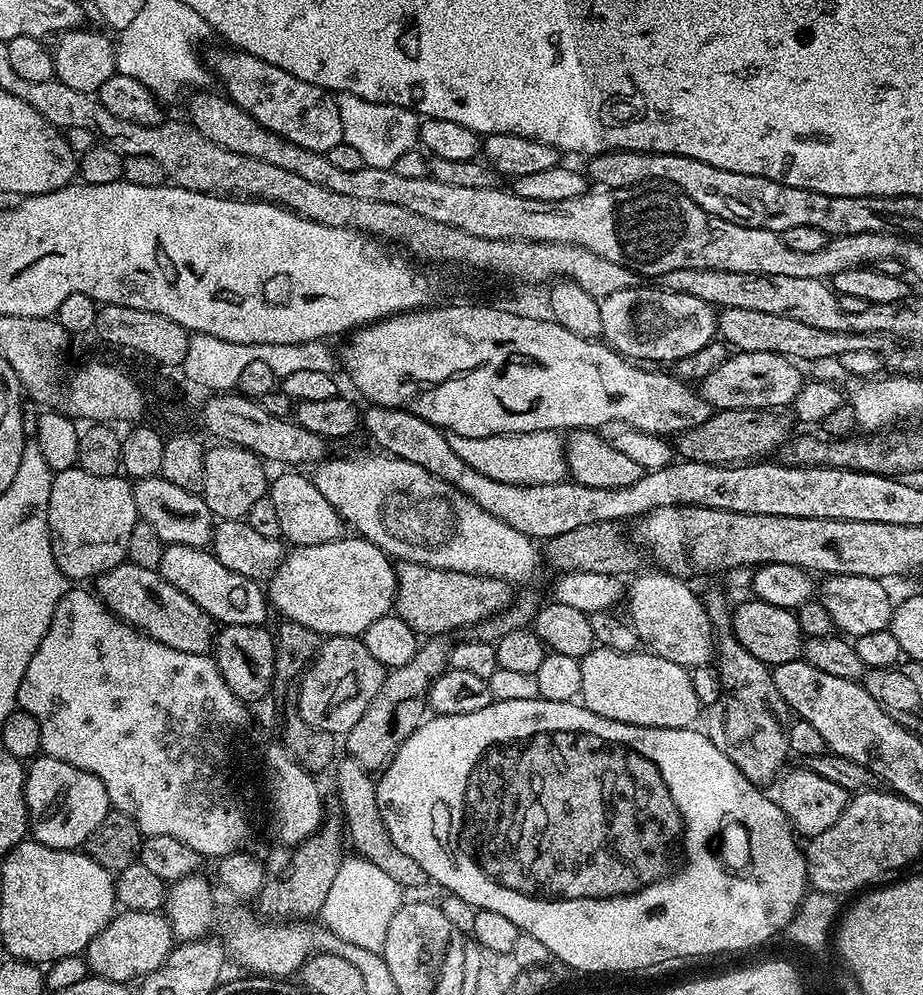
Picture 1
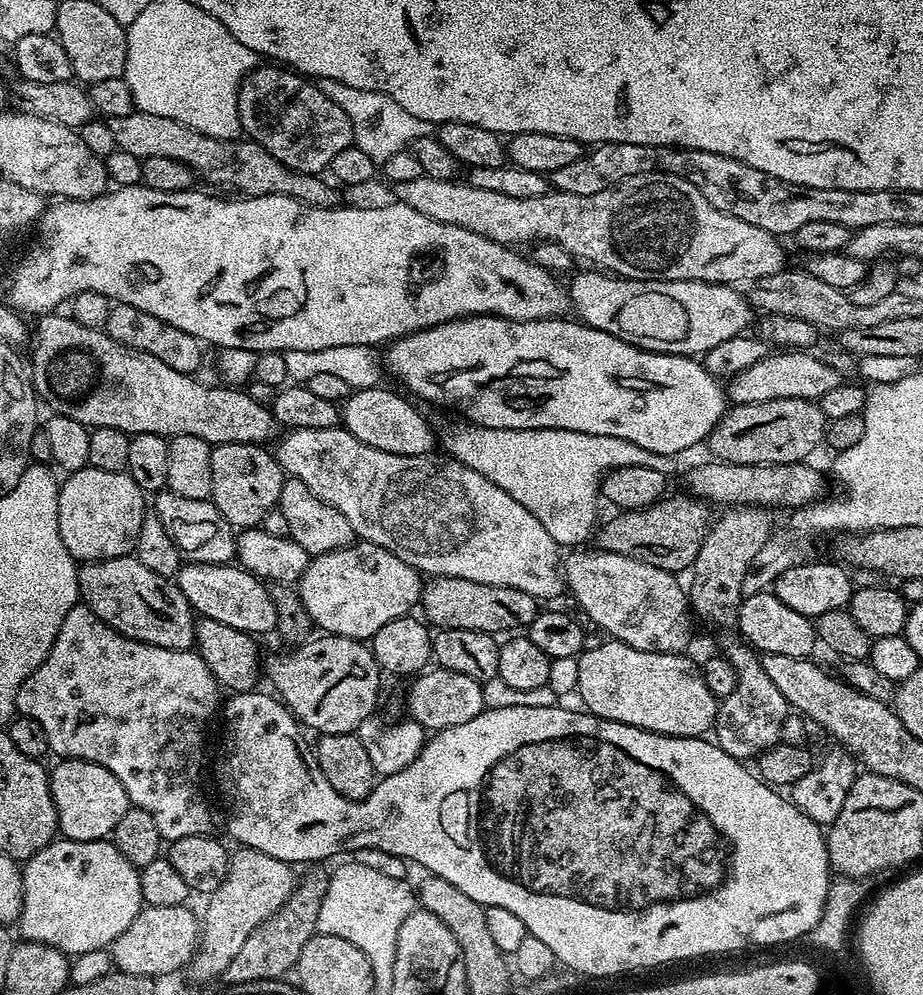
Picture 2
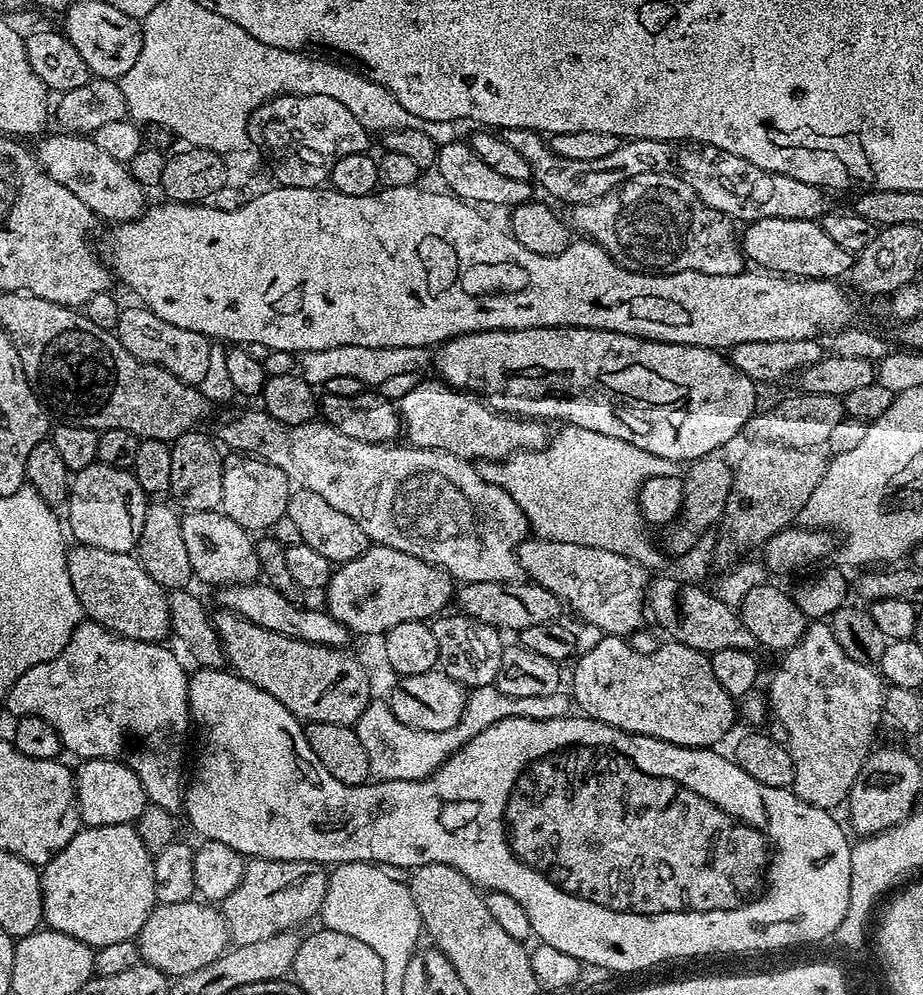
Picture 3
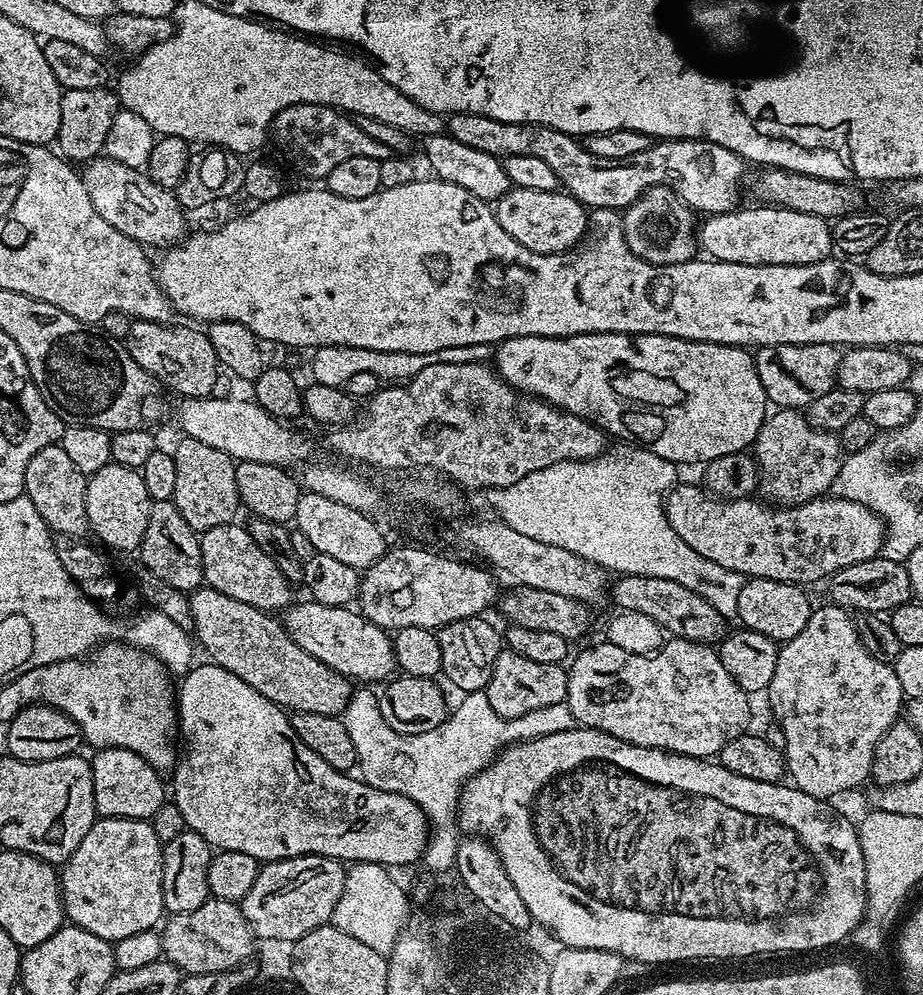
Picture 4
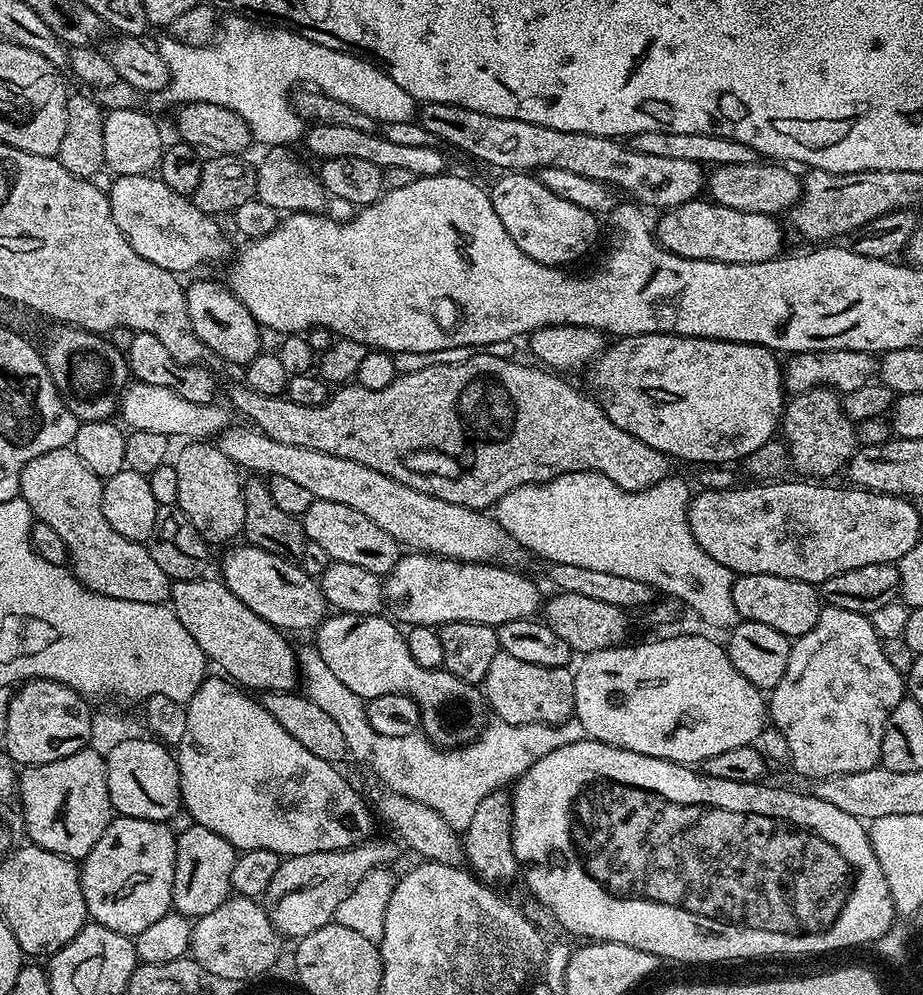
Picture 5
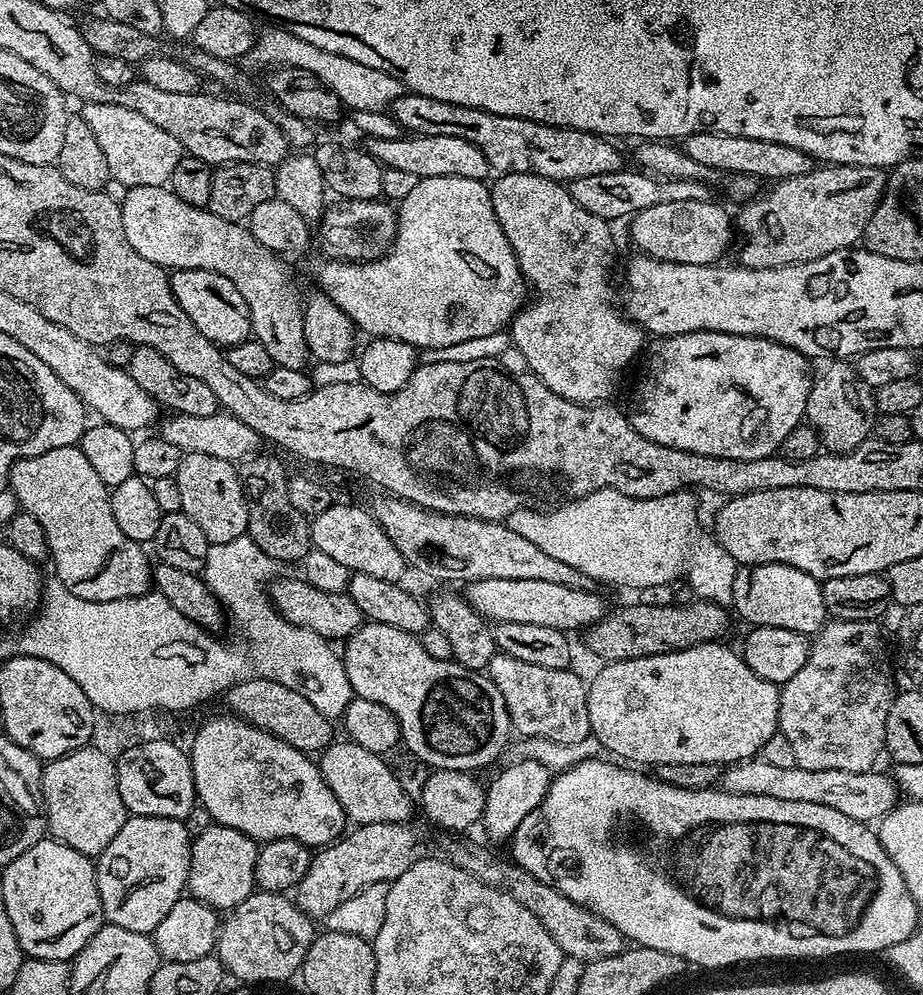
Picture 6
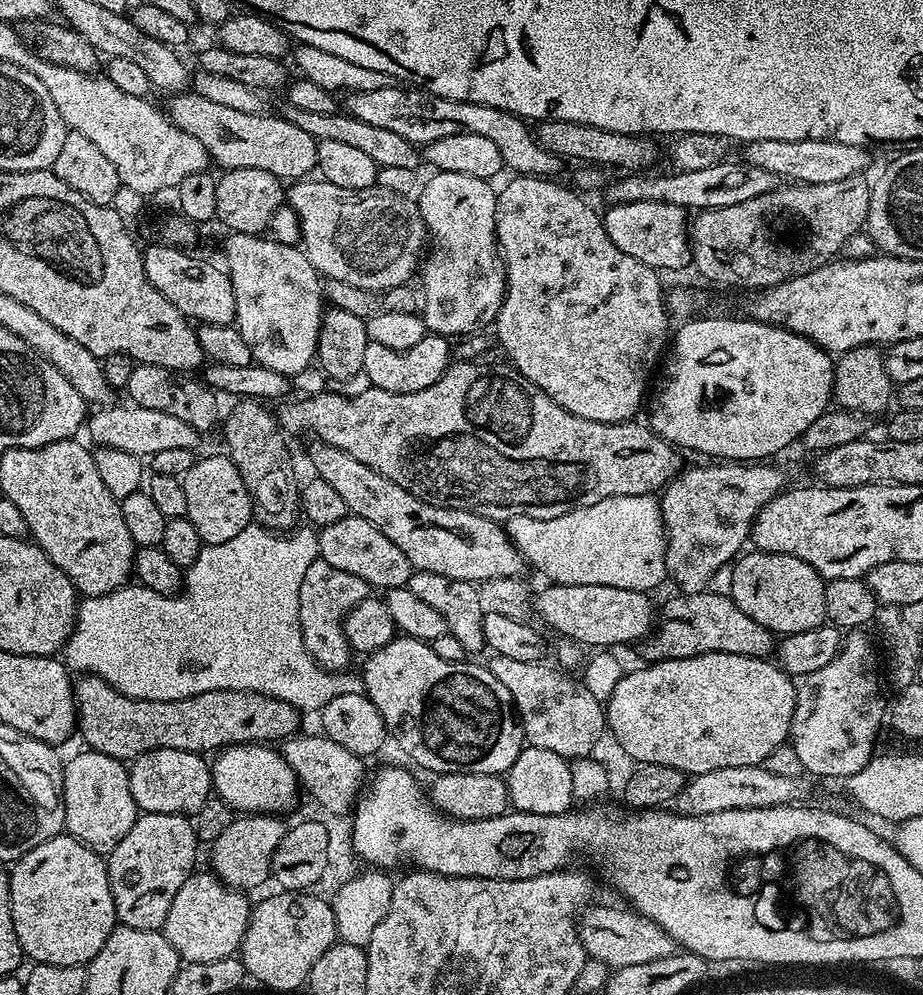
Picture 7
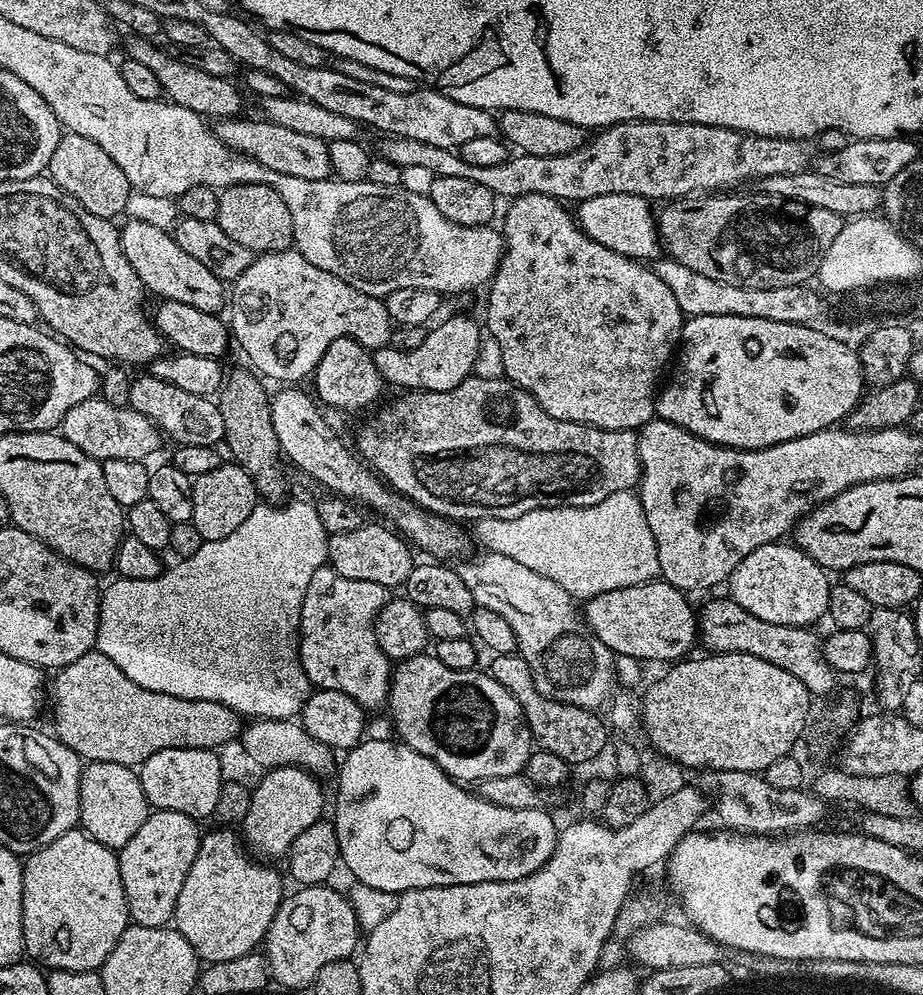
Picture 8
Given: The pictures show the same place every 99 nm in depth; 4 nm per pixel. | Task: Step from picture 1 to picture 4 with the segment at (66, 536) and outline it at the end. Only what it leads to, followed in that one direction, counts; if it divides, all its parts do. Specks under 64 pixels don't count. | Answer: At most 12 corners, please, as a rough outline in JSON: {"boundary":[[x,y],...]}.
{"boundary":[[139,471],[87,477],[91,535],[135,553],[153,502]]}

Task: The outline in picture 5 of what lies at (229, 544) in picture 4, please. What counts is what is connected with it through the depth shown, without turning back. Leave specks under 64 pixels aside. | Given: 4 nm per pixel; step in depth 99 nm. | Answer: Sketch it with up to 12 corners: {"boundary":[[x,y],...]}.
{"boundary":[[253,544],[229,547],[224,585],[285,633],[329,615],[319,579]]}

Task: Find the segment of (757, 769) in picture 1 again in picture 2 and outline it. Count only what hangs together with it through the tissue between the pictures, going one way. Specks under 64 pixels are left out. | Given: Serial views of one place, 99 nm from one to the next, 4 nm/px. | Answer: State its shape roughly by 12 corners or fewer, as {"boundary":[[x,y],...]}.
{"boundary":[[750,504],[715,517],[686,584],[724,633],[734,691],[714,740],[741,762],[779,744],[786,698],[738,635],[742,582],[772,536]]}

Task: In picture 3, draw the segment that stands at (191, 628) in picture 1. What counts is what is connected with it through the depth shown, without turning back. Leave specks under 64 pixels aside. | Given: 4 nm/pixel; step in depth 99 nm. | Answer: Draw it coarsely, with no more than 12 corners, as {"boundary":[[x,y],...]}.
{"boundary":[[85,544],[67,570],[85,617],[151,644],[168,592],[132,552]]}

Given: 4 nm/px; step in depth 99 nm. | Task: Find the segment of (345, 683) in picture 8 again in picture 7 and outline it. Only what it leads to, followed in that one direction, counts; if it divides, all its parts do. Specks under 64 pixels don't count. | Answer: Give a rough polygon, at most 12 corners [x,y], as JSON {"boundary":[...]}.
{"boundary":[[317,559],[298,590],[300,629],[325,672],[354,659],[343,622],[370,586]]}

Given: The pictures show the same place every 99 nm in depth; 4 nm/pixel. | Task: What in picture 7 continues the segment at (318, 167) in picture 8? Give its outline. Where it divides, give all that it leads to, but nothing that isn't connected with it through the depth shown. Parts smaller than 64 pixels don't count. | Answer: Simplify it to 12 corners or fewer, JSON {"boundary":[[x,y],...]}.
{"boundary":[[185,90],[168,119],[221,169],[282,182],[316,168],[317,141],[277,114]]}

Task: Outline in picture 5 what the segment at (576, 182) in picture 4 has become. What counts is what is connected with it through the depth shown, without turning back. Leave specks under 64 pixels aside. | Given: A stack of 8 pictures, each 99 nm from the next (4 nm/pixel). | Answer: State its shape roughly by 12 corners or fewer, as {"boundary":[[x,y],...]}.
{"boundary":[[446,102],[418,123],[496,170],[558,166],[649,209],[706,188],[697,160]]}

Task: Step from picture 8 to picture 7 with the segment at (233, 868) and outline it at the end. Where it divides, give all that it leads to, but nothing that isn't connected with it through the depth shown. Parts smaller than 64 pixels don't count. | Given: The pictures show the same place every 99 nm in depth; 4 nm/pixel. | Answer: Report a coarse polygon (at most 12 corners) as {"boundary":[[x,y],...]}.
{"boundary":[[193,871],[162,929],[181,961],[236,956],[243,891]]}

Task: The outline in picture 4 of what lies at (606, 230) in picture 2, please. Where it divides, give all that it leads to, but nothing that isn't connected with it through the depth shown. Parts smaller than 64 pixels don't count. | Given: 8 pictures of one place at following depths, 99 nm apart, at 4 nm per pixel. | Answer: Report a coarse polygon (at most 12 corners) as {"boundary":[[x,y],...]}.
{"boundary":[[666,185],[623,209],[624,237],[651,264],[698,252],[698,216]]}

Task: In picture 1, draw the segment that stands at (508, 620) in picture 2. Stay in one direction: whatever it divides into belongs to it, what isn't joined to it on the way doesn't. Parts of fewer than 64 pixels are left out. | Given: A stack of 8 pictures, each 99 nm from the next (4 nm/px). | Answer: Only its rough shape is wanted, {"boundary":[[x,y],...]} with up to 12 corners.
{"boundary":[[404,562],[394,612],[431,638],[514,599],[507,580]]}

